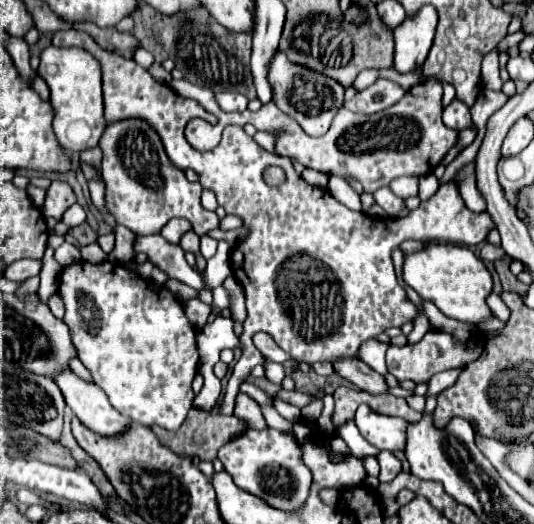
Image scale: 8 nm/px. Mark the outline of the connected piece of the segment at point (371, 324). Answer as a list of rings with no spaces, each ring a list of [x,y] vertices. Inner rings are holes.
[[[66,30],[56,32],[54,46],[78,46],[88,50],[102,68],[102,90],[104,90],[104,114],[106,122],[112,124],[122,118],[144,118],[148,120],[156,132],[160,134],[168,158],[182,170],[192,168],[200,174],[200,184],[204,188],[212,188],[218,196],[218,204],[228,212],[236,214],[244,220],[244,226],[250,230],[250,234],[232,250],[232,274],[236,280],[240,280],[244,294],[246,294],[246,310],[248,316],[244,320],[244,334],[242,340],[242,358],[236,362],[234,372],[228,380],[220,412],[232,414],[236,396],[240,392],[240,384],[248,380],[252,366],[262,364],[264,356],[254,348],[252,344],[252,332],[268,332],[278,346],[288,352],[292,358],[304,360],[304,362],[318,362],[318,360],[334,360],[338,356],[352,358],[358,354],[358,348],[362,342],[376,338],[390,326],[402,326],[404,322],[412,322],[416,316],[416,306],[406,296],[406,290],[398,284],[396,272],[392,266],[392,248],[398,246],[402,240],[446,240],[446,242],[458,242],[466,246],[480,244],[488,238],[488,234],[496,228],[488,212],[472,212],[462,202],[456,186],[452,182],[446,182],[438,188],[438,192],[422,202],[416,210],[410,212],[406,218],[372,218],[364,212],[352,212],[344,204],[340,204],[328,190],[314,188],[304,182],[302,176],[296,174],[292,168],[290,158],[268,154],[264,148],[260,148],[252,136],[244,132],[242,126],[226,126],[222,132],[220,144],[210,152],[200,152],[188,146],[184,138],[184,126],[192,118],[204,118],[212,124],[218,122],[218,118],[210,112],[206,112],[196,100],[186,100],[178,96],[170,86],[158,84],[148,70],[144,70],[134,60],[126,60],[116,52],[102,50],[90,34],[80,30]],[[268,166],[280,166],[286,174],[286,180],[280,186],[268,186],[262,180],[262,172]]]

